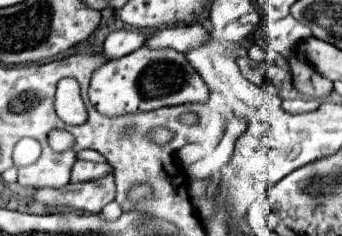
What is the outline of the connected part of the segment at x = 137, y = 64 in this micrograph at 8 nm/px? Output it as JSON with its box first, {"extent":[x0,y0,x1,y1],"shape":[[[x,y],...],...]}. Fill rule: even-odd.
{"extent":[89,47,209,117],"shape":[[[141,47],[123,59],[109,61],[95,69],[89,85],[89,99],[99,113],[113,117],[135,111],[151,111],[167,105],[207,103],[209,87],[183,53],[175,49]]]}

